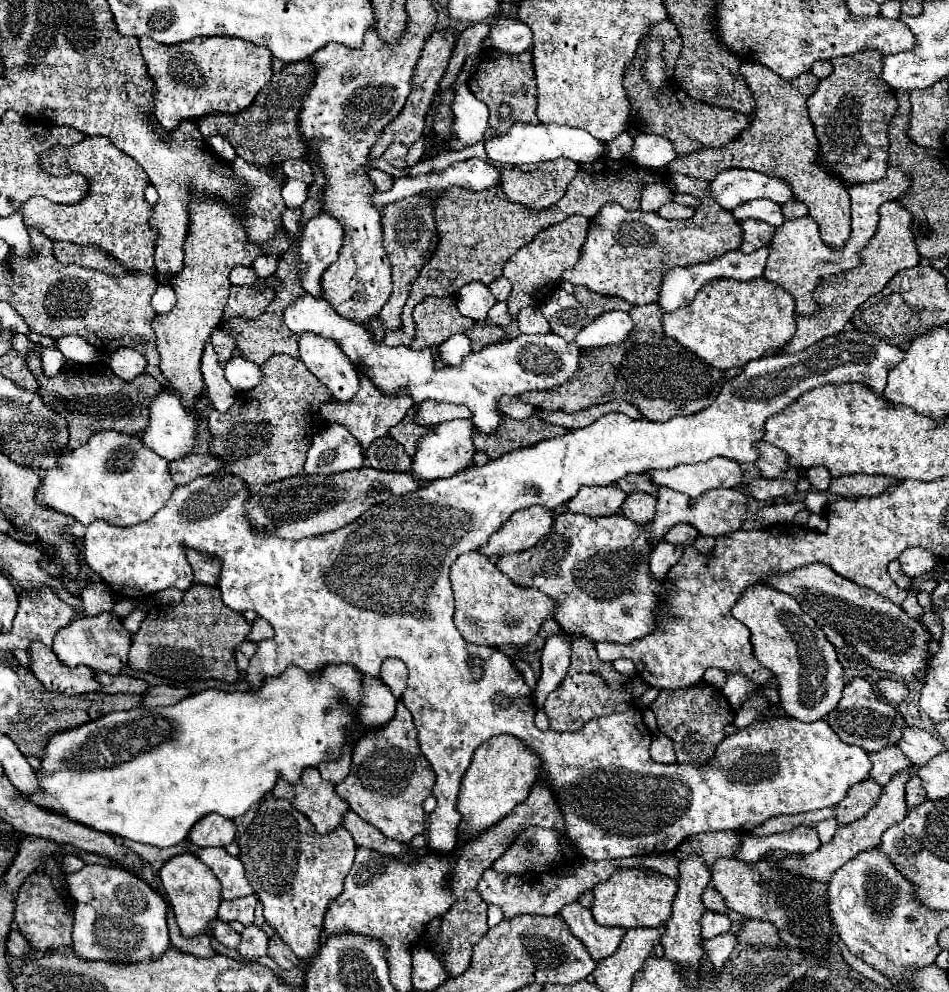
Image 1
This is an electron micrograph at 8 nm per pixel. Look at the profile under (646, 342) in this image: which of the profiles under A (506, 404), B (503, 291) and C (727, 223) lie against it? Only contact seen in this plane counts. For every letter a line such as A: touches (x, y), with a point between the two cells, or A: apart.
A: touches (527, 403)
B: apart
C: touches (644, 304)

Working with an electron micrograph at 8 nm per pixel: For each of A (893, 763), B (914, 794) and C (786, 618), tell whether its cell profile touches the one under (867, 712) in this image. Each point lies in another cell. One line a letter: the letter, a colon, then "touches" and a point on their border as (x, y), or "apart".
A: touches (882, 748)
B: apart
C: touches (838, 701)

